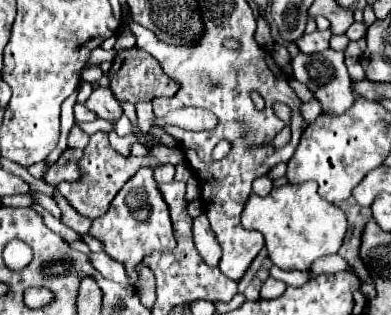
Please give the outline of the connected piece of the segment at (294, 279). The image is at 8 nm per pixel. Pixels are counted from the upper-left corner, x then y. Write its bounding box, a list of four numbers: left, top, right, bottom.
[269,267,309,285]

